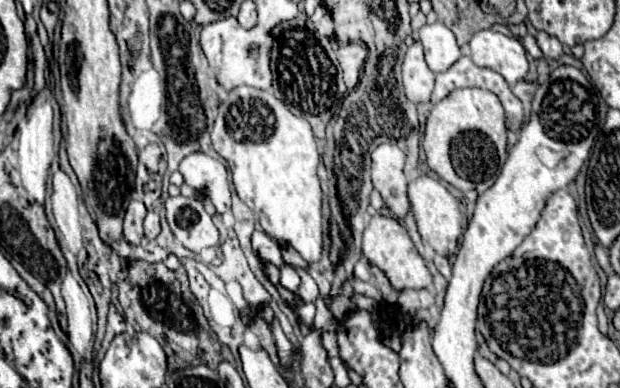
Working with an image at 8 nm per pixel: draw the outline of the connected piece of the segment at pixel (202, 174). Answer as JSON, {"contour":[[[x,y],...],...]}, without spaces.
{"contour":[[[194,152],[180,162],[180,174],[184,176],[184,182],[200,196],[212,200],[218,214],[230,210],[230,182],[228,170],[222,162],[202,152]]]}

